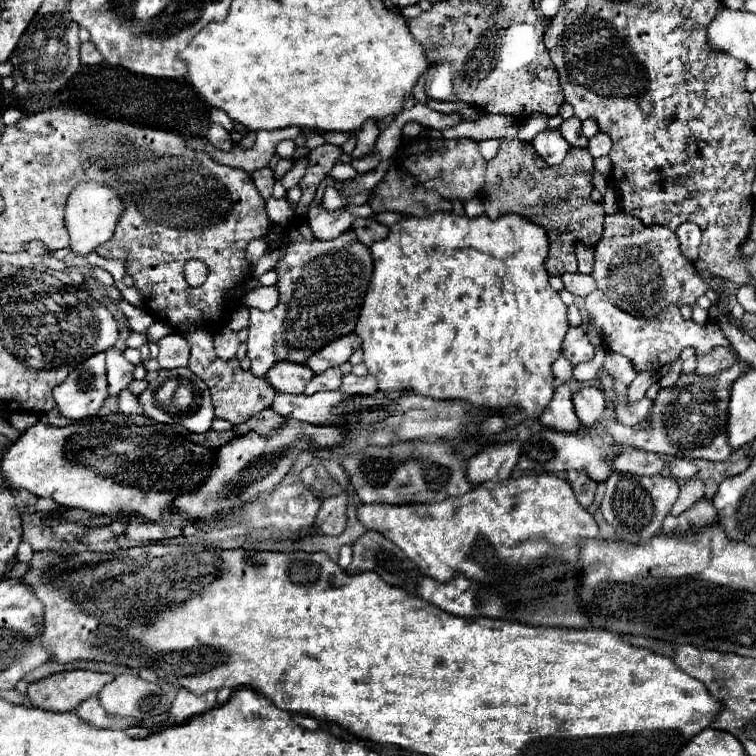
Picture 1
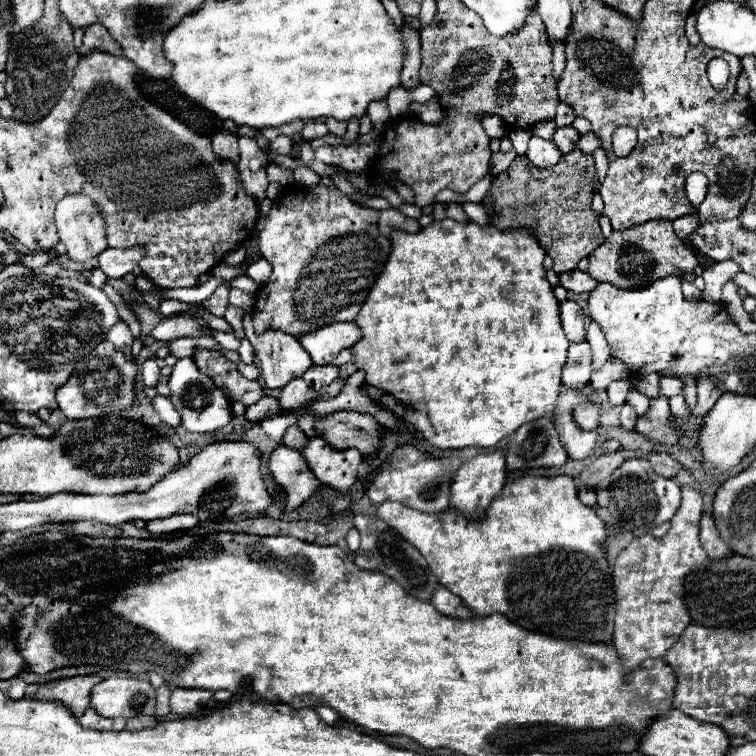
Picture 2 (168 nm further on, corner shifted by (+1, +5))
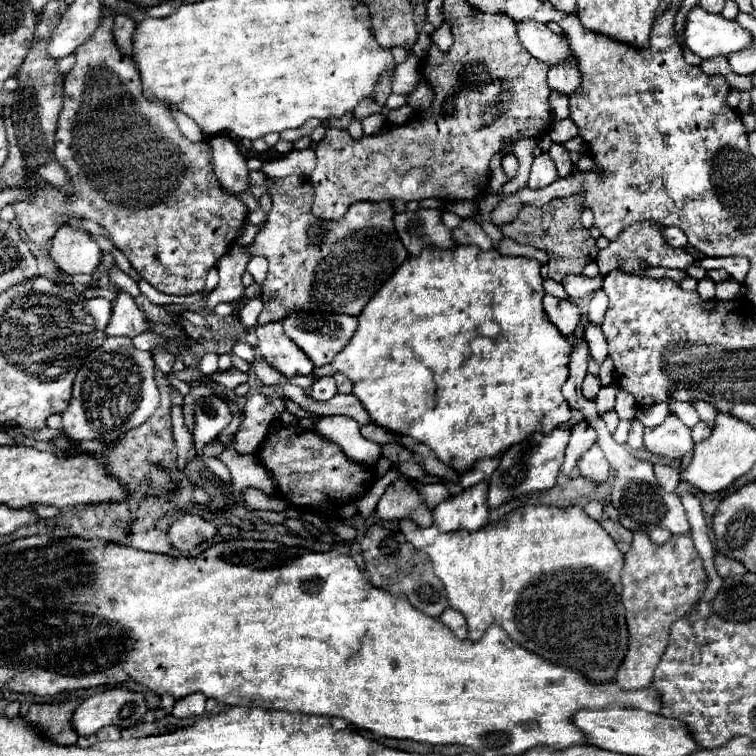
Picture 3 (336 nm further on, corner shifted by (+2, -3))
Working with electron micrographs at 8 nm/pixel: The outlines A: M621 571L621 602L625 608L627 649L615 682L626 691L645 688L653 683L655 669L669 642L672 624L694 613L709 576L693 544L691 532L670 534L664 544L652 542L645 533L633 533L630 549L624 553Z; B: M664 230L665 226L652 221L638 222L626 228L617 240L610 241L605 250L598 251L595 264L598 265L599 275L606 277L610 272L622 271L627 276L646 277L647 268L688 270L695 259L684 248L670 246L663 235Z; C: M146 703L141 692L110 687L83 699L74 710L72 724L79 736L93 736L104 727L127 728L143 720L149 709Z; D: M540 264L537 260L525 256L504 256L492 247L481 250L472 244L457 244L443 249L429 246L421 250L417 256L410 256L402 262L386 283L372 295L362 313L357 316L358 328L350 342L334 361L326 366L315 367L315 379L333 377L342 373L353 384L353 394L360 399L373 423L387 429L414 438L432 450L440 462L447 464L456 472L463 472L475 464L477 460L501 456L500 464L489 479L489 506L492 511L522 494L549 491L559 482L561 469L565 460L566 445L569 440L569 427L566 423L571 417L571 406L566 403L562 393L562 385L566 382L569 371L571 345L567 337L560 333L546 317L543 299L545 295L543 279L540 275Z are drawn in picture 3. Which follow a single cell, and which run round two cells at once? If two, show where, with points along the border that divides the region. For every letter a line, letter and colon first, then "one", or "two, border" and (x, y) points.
A: one
B: one
C: one
D: two, border (566, 426), (560, 425), (549, 432), (534, 431), (500, 455)

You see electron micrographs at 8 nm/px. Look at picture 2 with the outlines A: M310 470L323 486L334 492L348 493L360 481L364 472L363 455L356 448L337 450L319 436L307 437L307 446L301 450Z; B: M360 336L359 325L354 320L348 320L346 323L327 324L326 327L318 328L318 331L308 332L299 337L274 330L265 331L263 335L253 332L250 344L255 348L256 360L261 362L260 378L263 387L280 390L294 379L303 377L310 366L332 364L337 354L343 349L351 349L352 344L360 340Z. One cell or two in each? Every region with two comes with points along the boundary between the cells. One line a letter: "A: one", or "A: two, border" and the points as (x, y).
A: one
B: two, border (298, 337), (298, 342), (308, 353), (314, 364)

